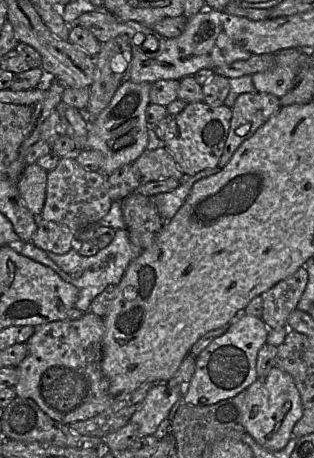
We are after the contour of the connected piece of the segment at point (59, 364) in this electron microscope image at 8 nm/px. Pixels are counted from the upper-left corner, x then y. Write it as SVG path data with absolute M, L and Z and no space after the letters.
M90 311L78 320L61 320L35 327L34 334L27 341L27 356L17 367L16 395L32 399L50 418L67 426L100 414L115 399L108 391L109 383L102 372L104 333L104 319Z

